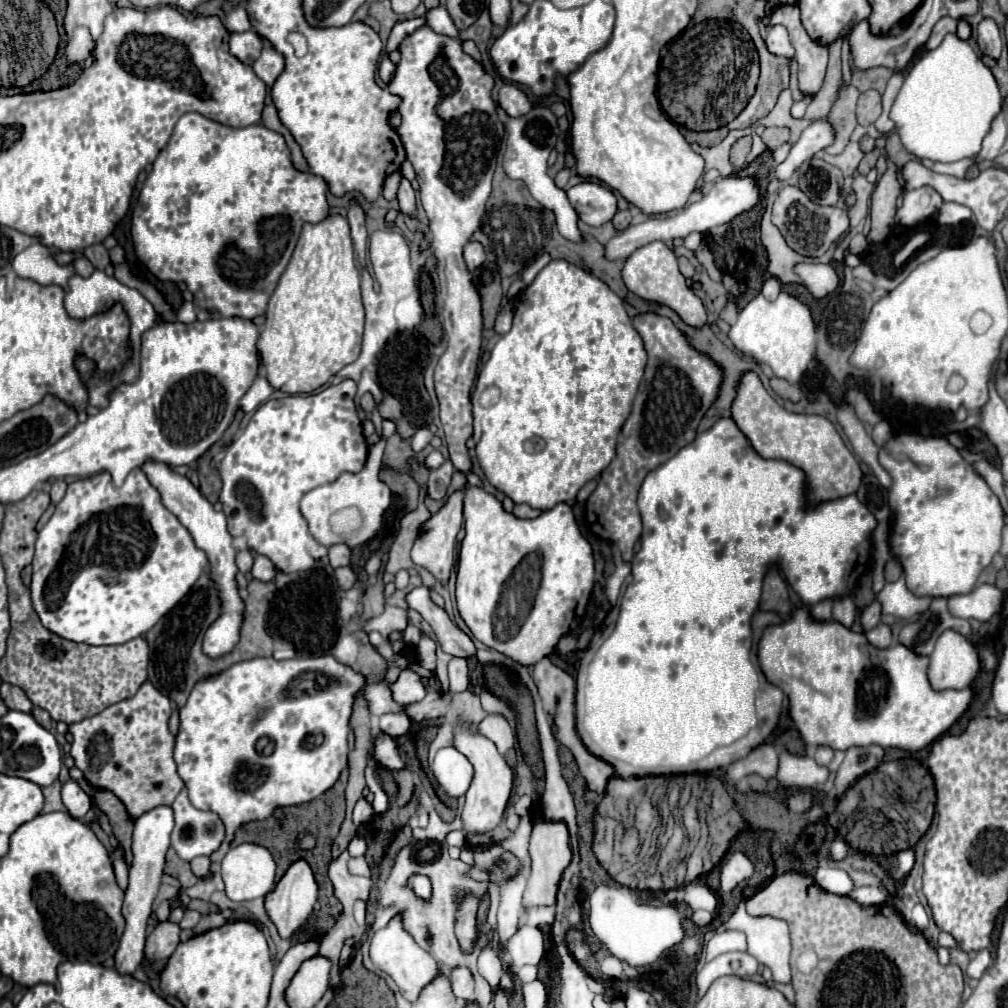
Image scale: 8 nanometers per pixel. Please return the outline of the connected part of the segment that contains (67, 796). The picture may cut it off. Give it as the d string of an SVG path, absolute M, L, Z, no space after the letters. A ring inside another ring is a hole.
M72 778L62 786L62 802L74 818L82 818L90 810L90 796Z

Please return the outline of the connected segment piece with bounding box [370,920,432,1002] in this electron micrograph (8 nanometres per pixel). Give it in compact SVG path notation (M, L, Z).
M392 920L386 928L378 930L370 940L370 960L376 968L384 970L400 988L402 996L410 1002L414 1002L420 994L420 990L426 986L426 982L432 978L432 956L422 950L420 946L414 946L412 936L402 928L400 920Z

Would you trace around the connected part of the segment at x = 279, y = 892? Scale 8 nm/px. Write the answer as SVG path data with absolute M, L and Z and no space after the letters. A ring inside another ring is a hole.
M304 860L294 862L282 876L282 880L274 886L274 890L266 894L266 910L282 938L288 938L308 922L312 910L316 908L316 898L318 898L318 884L314 880L310 866Z

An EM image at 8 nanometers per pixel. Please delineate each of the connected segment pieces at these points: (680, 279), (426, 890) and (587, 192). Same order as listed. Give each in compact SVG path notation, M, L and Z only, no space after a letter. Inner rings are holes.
M650 242L650 244L634 250L624 260L622 280L624 280L626 288L630 292L638 294L640 298L650 300L650 302L658 302L658 304L664 304L664 306L676 310L686 324L690 324L690 326L706 324L706 312L704 312L700 298L688 288L686 278L678 270L678 262L676 262L674 252L664 242Z
M412 874L408 878L408 886L412 888L412 892L422 898L422 900L430 900L432 898L432 884L430 884L430 878L424 876L424 874Z
M580 182L566 188L566 196L578 218L588 226L602 226L610 222L618 210L618 200L614 192L596 182Z

